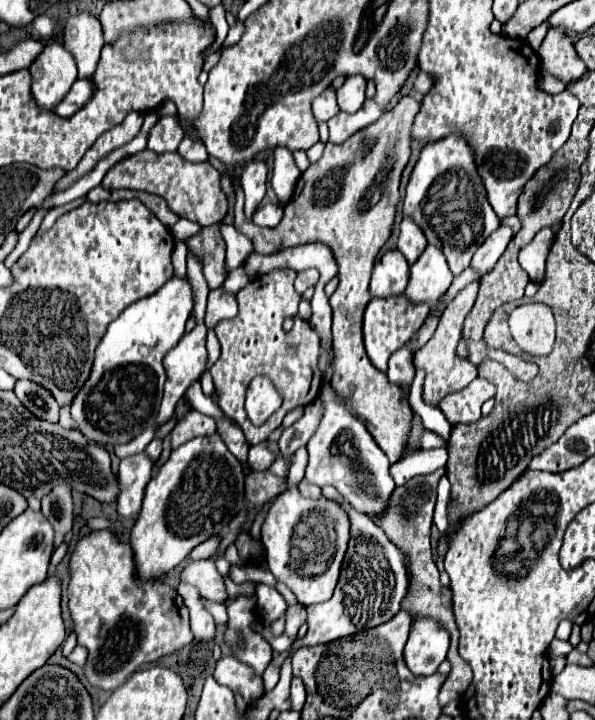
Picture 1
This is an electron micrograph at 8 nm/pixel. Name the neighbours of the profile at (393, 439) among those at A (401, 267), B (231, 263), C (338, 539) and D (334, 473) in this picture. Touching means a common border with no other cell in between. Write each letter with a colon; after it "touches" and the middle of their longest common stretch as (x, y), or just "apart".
A: touches (370, 280)
B: touches (245, 236)
C: apart
D: touches (374, 439)

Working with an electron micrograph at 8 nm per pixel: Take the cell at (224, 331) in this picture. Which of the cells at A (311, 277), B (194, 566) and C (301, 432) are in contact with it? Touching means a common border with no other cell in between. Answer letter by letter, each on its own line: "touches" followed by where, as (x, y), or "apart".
A: touches (293, 284)
B: apart
C: touches (311, 401)

